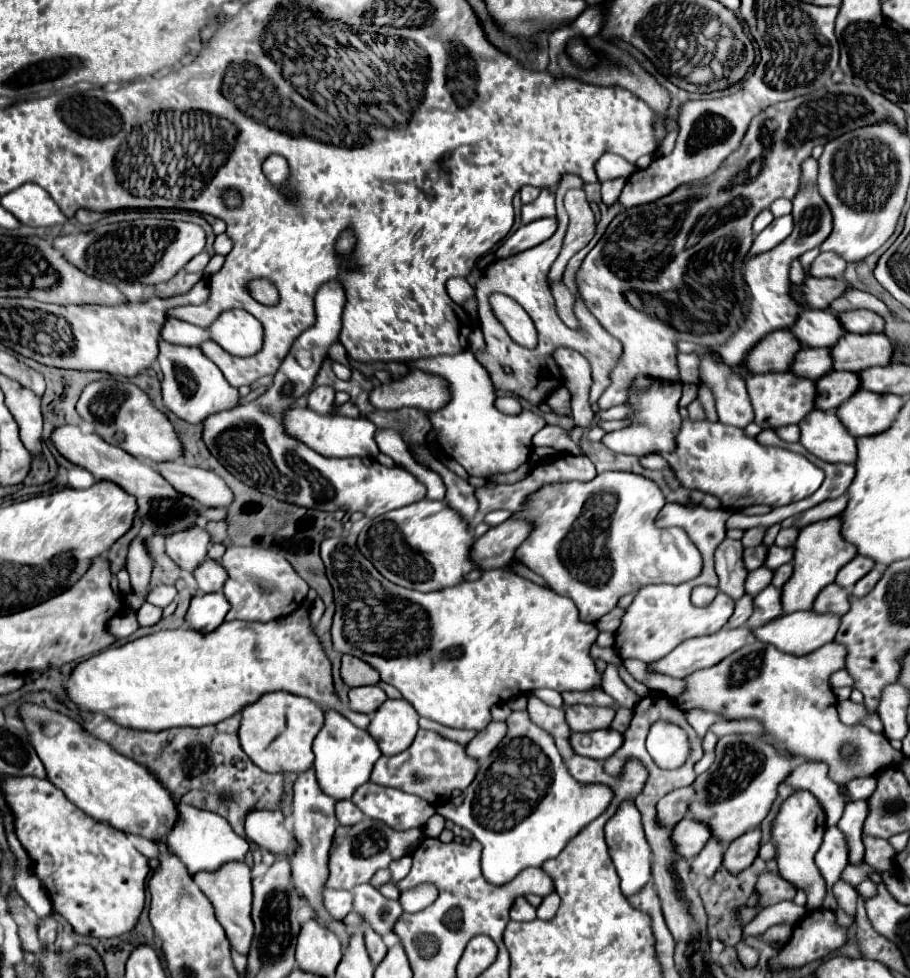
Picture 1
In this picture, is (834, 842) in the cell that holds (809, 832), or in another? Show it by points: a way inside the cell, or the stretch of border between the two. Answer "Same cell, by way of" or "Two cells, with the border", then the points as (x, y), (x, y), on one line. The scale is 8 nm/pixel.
Two cells, with the border (822, 908), (827, 896), (827, 884), (814, 858), (823, 844), (824, 834), (828, 827)

